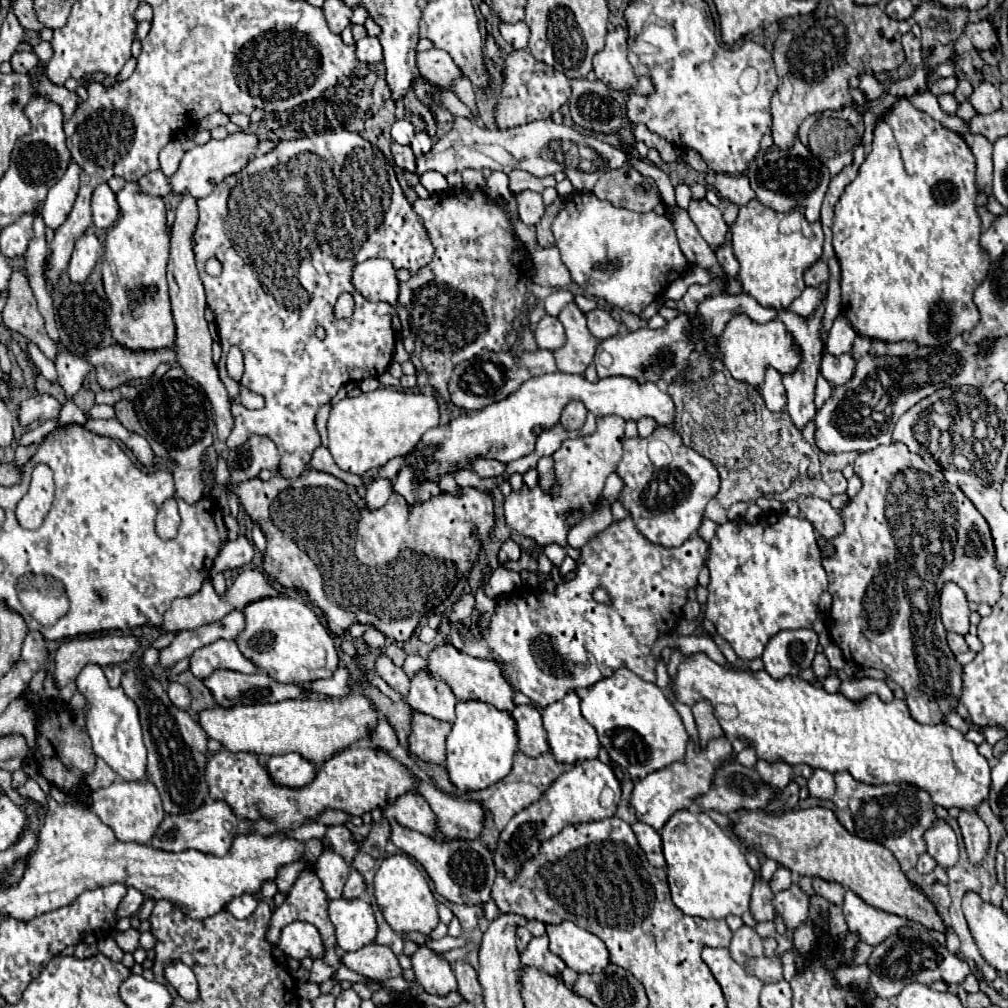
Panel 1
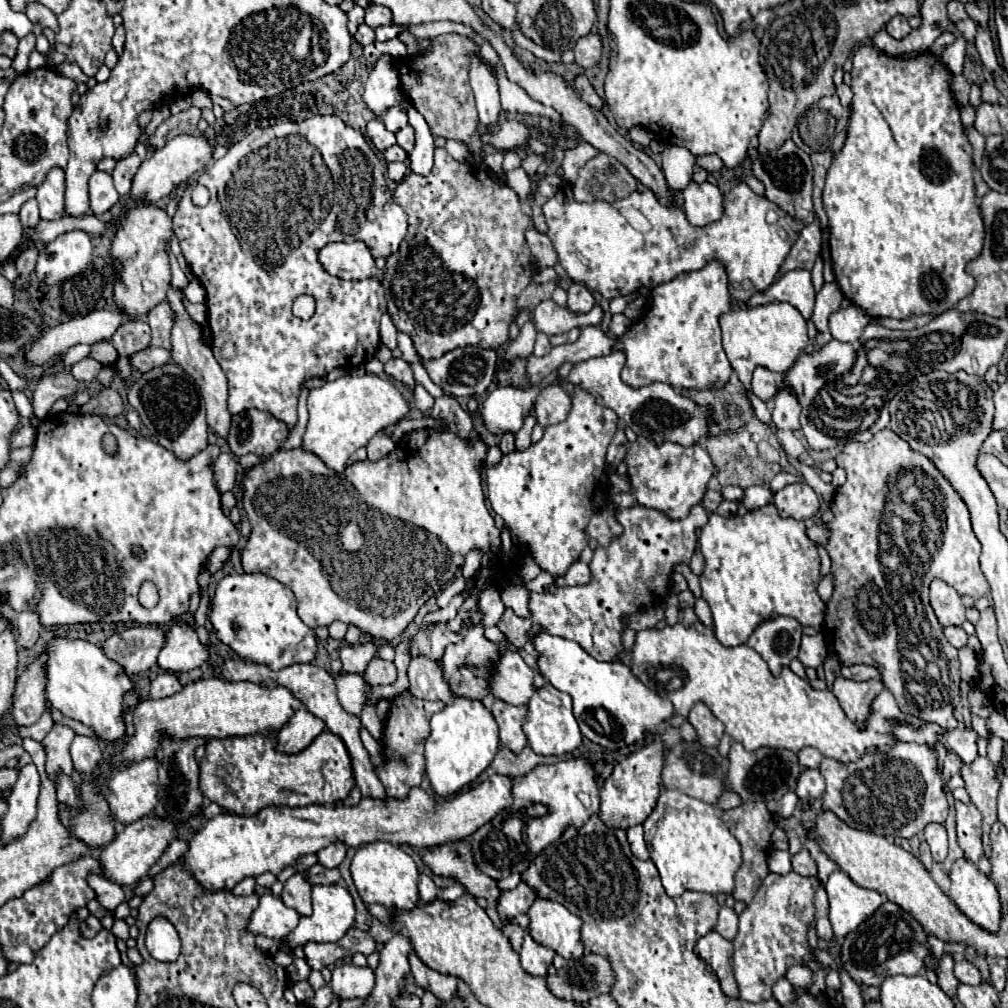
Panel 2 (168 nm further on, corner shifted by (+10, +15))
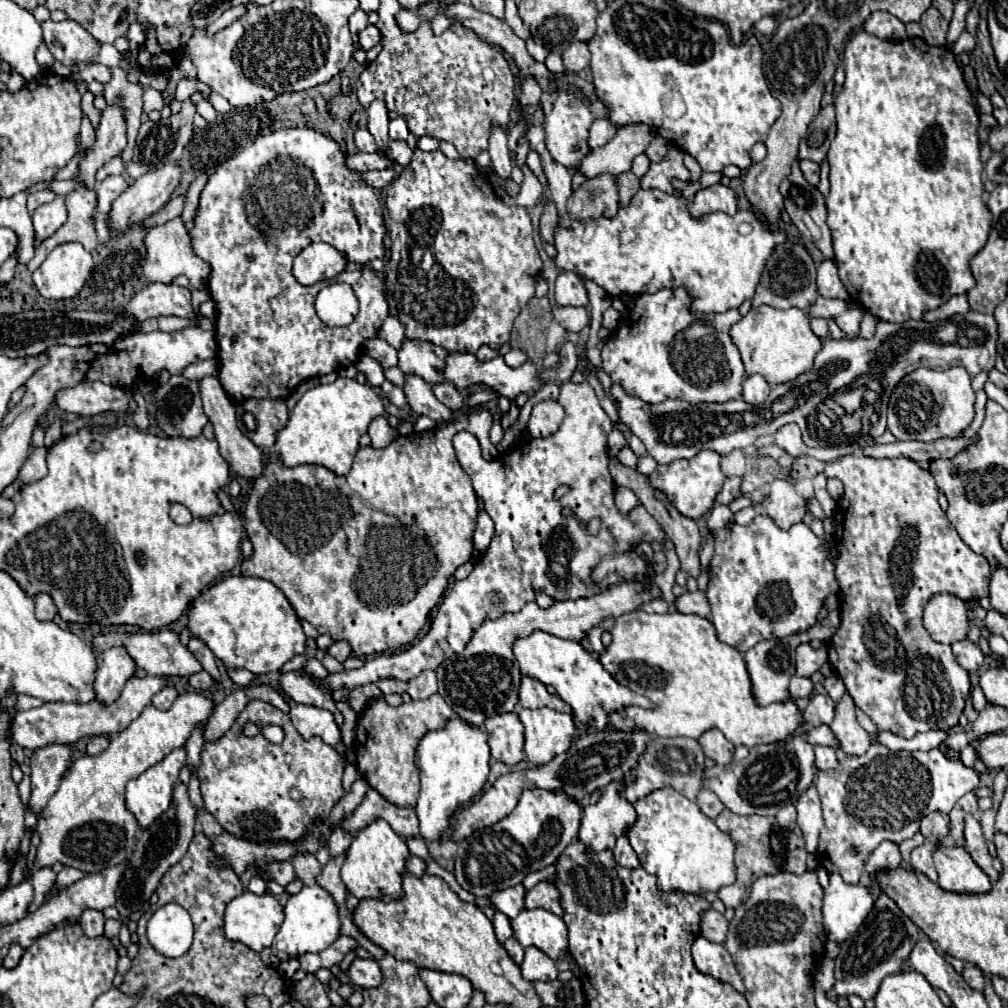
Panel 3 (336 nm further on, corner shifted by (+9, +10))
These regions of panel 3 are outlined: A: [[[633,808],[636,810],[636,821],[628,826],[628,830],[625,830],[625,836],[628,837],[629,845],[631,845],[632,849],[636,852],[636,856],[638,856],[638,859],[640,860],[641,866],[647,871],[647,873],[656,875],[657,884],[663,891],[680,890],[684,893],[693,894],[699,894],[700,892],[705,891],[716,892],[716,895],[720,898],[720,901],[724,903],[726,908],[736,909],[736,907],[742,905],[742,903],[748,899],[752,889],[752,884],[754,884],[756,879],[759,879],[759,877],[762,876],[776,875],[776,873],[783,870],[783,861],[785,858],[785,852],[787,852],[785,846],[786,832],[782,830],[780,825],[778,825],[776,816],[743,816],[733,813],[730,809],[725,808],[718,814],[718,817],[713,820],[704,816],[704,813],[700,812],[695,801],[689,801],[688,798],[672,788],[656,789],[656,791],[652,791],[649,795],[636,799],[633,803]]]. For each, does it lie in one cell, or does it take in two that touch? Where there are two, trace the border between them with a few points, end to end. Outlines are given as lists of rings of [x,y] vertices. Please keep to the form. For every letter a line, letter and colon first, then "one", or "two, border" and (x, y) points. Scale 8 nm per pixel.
A: two, border (715, 820), (715, 824), (733, 843), (735, 867), (735, 879), (717, 892)

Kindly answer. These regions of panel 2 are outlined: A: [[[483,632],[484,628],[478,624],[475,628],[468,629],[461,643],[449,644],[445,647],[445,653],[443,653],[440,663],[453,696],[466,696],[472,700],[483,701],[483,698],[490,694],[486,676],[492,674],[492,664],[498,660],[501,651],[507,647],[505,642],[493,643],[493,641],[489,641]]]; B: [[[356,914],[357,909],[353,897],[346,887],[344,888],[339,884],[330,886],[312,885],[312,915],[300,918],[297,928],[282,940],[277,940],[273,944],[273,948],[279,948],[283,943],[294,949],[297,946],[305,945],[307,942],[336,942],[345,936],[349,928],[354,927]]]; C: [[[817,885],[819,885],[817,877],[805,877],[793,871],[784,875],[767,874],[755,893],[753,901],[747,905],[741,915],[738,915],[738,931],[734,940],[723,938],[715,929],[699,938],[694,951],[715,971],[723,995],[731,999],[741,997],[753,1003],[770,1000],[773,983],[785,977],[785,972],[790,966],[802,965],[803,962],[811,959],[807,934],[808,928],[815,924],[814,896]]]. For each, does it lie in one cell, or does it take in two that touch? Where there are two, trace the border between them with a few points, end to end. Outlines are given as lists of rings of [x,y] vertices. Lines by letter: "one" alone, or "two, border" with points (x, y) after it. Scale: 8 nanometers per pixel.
A: one
B: one
C: two, border (732, 941), (731, 970), (739, 996)

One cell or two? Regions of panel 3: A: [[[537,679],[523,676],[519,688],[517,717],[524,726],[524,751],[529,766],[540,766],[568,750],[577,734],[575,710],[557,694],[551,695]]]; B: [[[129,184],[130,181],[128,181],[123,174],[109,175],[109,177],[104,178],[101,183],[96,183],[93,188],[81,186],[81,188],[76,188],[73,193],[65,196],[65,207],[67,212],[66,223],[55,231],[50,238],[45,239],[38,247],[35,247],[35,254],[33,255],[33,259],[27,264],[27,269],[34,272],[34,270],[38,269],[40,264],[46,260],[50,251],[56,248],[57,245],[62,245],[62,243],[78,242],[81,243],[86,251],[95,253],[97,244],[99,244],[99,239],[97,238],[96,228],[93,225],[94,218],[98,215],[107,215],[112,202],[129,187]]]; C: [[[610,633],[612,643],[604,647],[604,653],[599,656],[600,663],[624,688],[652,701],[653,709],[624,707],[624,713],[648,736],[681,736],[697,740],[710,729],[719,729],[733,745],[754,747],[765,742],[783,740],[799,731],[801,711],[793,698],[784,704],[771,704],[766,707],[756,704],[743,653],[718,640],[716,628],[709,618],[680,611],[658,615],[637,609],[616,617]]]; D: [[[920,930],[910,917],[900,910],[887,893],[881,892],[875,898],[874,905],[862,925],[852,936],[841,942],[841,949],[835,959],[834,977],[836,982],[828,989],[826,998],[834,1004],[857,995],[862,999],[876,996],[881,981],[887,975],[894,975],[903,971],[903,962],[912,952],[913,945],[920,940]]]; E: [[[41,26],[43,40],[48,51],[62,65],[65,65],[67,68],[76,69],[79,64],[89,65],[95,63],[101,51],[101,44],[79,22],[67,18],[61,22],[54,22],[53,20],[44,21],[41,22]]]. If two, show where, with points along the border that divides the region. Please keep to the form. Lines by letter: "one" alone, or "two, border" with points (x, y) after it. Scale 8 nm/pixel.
A: two, border (519, 708), (548, 706), (556, 711), (568, 713), (573, 717)
B: two, border (94, 187), (96, 211), (98, 214)
C: one
D: one
E: one

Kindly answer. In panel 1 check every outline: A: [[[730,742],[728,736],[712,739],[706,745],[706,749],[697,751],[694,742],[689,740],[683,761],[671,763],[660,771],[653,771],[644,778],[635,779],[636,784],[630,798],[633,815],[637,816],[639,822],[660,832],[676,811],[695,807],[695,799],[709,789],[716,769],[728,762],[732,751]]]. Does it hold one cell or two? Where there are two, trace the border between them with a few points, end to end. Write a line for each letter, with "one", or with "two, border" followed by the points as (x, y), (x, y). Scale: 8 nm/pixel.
A: one

